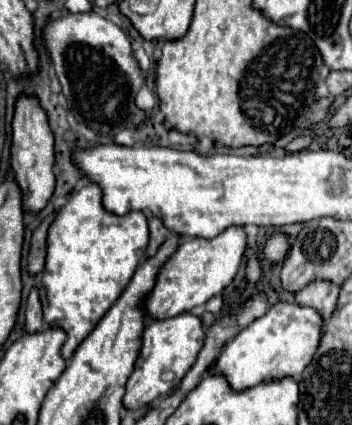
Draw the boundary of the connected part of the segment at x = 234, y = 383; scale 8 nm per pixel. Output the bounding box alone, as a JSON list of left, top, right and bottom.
[210,303,322,391]

